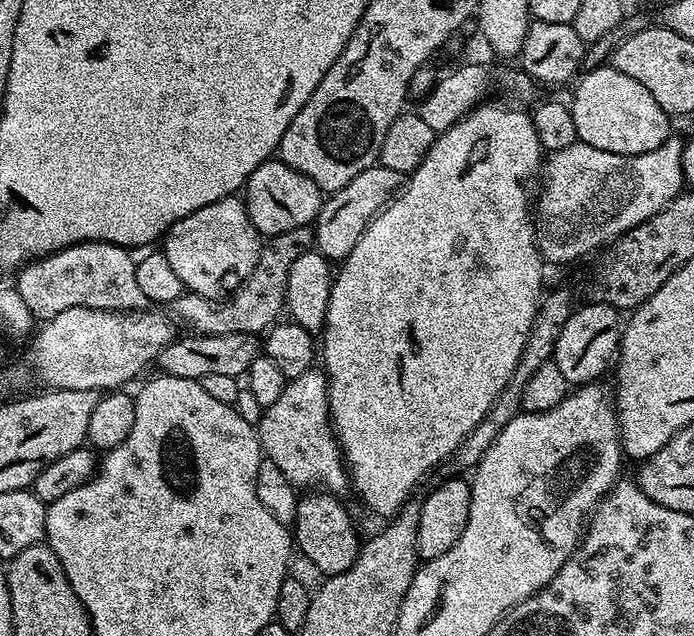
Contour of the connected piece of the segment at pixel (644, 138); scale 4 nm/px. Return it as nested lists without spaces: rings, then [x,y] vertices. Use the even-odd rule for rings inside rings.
[[[592,66],[586,72],[575,81],[576,93],[570,99],[579,143],[589,144],[598,150],[610,150],[610,154],[633,156],[658,150],[658,146],[668,141],[670,117],[662,110],[662,106],[658,106],[658,102],[654,102],[654,94],[650,94],[642,82],[611,66]]]

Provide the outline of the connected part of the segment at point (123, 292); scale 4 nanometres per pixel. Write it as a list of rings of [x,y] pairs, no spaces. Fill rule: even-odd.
[[[91,240],[75,244],[41,256],[38,260],[29,260],[15,273],[14,287],[22,294],[22,302],[32,312],[37,321],[43,322],[54,318],[54,314],[62,314],[62,310],[71,308],[97,308],[107,312],[134,312],[145,307],[146,301],[142,289],[138,287],[136,264],[132,260],[129,249],[120,244],[107,244],[101,240]]]

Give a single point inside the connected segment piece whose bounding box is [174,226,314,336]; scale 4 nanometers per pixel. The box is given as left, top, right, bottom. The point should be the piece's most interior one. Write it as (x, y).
(260, 297)

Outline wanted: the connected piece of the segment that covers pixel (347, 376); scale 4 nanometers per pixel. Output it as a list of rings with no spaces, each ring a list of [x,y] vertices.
[[[485,102],[479,104],[477,108],[473,108],[468,115],[463,116],[454,126],[450,126],[450,130],[439,133],[434,142],[434,146],[430,146],[430,154],[426,154],[426,158],[422,162],[422,166],[410,173],[406,183],[403,185],[402,191],[393,199],[391,204],[387,204],[379,214],[374,217],[368,228],[358,238],[358,246],[354,246],[354,250],[350,250],[350,254],[339,265],[338,271],[335,273],[332,289],[329,294],[329,306],[326,310],[325,322],[322,331],[322,371],[328,378],[328,415],[332,417],[332,426],[336,434],[337,440],[340,442],[340,450],[344,457],[344,463],[348,470],[351,487],[356,487],[356,492],[360,495],[360,500],[373,512],[376,516],[384,516],[383,518],[391,518],[400,511],[400,507],[408,500],[413,499],[416,487],[435,470],[439,464],[443,465],[454,454],[454,450],[458,450],[458,446],[472,433],[473,430],[482,423],[488,412],[496,404],[496,400],[502,394],[502,390],[510,382],[510,378],[514,374],[514,370],[518,366],[518,362],[524,353],[526,346],[526,338],[532,329],[532,323],[536,317],[536,309],[542,299],[542,291],[540,287],[544,284],[544,272],[540,269],[542,265],[542,257],[540,255],[540,246],[538,243],[538,232],[534,227],[533,217],[530,215],[530,200],[528,204],[528,183],[532,179],[535,181],[542,172],[542,149],[540,139],[538,138],[538,130],[534,126],[531,115],[520,108],[511,108],[508,104],[491,104]]]

